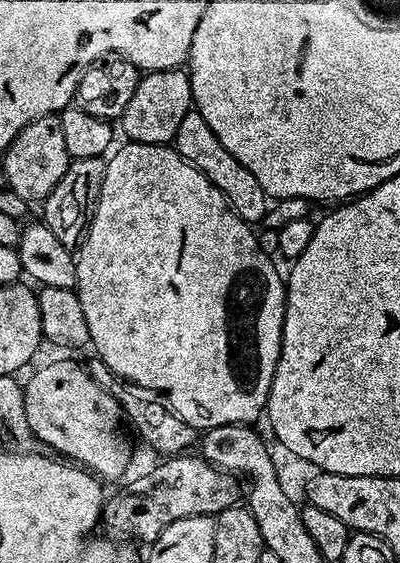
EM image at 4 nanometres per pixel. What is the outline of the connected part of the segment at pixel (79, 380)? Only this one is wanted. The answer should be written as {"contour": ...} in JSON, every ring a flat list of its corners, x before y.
{"contour":[[55,360,52,364,43,364,25,380,22,387,25,418,29,420,29,429,40,445,48,444,52,453,86,468,100,481,122,481,128,475,126,472,131,464,131,444,119,429,119,423,124,423,125,420,120,403,114,394,107,392,93,380,82,363,79,365,71,360]]}

